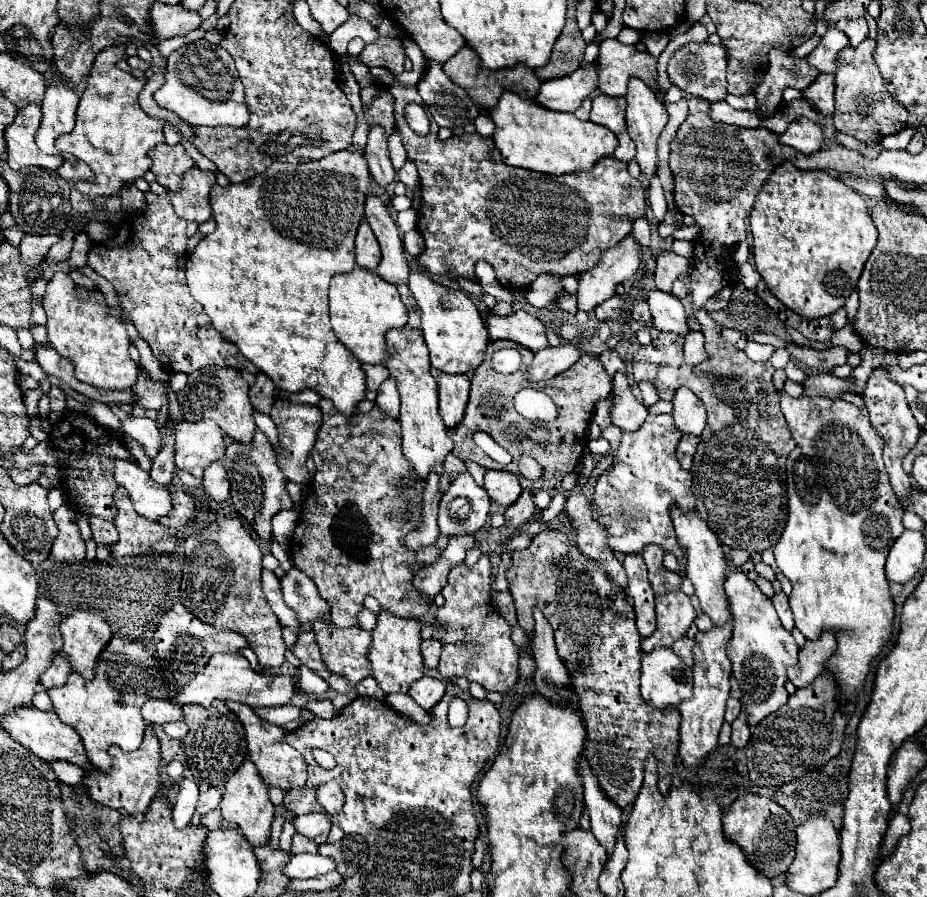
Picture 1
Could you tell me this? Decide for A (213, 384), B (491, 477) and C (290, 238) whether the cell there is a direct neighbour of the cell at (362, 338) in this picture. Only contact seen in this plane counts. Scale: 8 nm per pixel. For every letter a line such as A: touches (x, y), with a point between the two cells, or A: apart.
A: apart
B: apart
C: touches (329, 317)

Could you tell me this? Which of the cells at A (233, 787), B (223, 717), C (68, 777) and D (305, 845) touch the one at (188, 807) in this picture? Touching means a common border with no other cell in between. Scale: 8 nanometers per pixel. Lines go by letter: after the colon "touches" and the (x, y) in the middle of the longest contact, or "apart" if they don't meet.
A: apart
B: touches (192, 780)
C: apart
D: apart

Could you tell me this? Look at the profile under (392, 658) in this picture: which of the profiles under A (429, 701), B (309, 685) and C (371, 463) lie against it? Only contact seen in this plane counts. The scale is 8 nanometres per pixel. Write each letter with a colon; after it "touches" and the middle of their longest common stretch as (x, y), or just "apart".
A: touches (414, 682)
B: apart
C: touches (399, 616)

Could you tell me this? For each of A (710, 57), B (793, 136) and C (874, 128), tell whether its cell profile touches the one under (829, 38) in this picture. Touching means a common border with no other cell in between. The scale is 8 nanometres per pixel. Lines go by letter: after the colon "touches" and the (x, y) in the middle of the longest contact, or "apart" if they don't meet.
A: apart
B: apart
C: touches (836, 58)

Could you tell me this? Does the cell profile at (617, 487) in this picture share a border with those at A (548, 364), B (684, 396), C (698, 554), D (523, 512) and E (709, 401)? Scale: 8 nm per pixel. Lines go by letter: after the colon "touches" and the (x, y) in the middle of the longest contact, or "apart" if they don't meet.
A: apart
B: touches (676, 425)
C: touches (675, 531)
D: apart
E: touches (692, 489)

